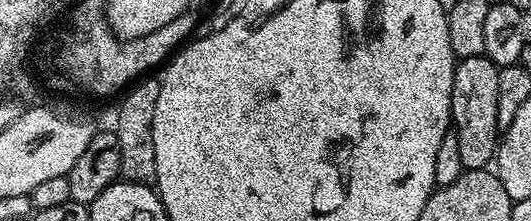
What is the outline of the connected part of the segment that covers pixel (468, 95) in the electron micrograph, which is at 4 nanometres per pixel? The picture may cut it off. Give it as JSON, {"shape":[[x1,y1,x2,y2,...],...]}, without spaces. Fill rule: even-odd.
{"shape":[[463,57,455,64,450,120,458,136,463,170,484,169,495,160,500,130,497,125,497,83,499,66,489,57]]}

